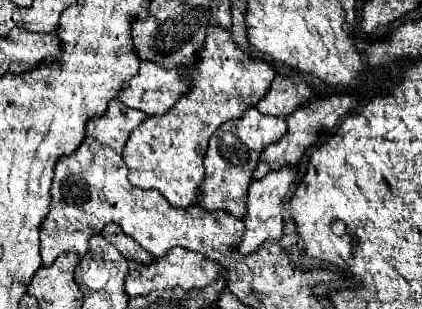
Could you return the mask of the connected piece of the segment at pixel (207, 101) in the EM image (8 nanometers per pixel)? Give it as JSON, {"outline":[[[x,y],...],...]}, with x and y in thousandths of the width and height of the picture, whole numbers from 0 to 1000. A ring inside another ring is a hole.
{"outline":[[[500,87],[476,159],[476,197],[462,210],[467,249],[453,256],[453,288],[405,359],[377,379],[348,379],[344,398],[315,417],[291,521],[306,547],[306,586],[334,612],[372,612],[415,670],[467,657],[467,618],[481,592],[481,502],[514,411],[543,385],[576,379],[585,346],[604,346],[637,294],[652,223],[618,191],[590,184],[528,87]]]}

